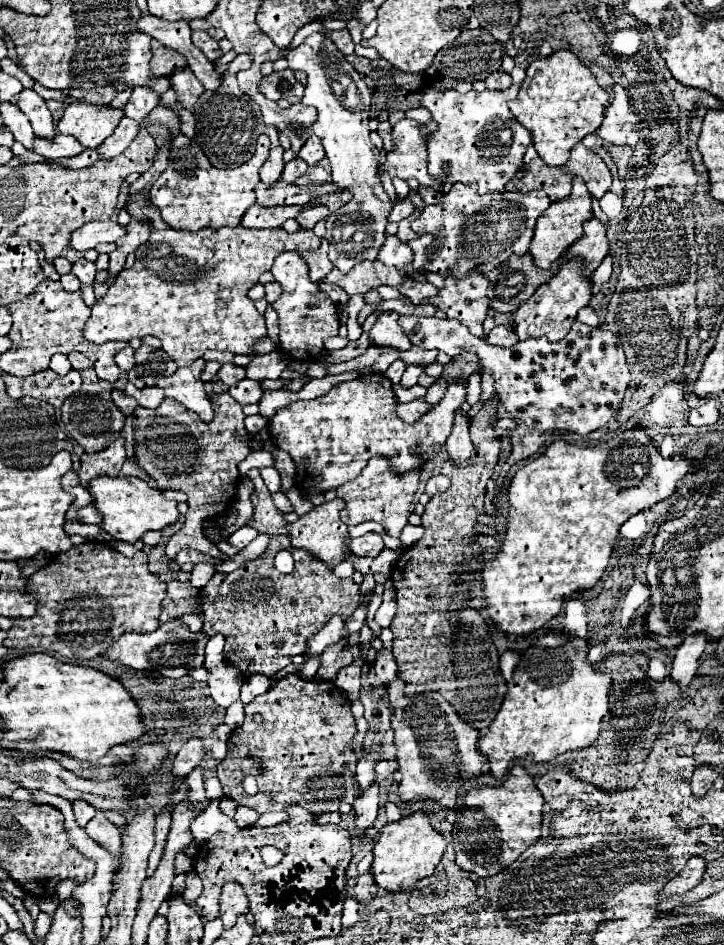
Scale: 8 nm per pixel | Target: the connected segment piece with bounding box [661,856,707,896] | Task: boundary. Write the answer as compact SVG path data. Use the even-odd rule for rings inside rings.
M701 856L689 858L687 864L685 864L685 868L683 868L675 878L671 878L671 880L665 884L665 888L661 890L661 894L663 894L663 896L683 894L683 892L695 888L695 886L701 882L703 874L705 874L705 866L707 866L705 858L701 858Z

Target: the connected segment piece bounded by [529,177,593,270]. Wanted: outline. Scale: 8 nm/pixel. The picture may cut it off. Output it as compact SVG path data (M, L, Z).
M575 177L572 181L572 191L565 200L557 200L557 202L551 202L551 206L537 218L537 224L535 224L535 234L533 234L533 240L531 240L531 256L533 256L533 262L539 266L539 268L545 268L549 270L553 262L561 260L569 246L581 238L583 234L583 228L581 224L591 218L593 212L591 212L591 194L587 192L587 186L585 182L581 182L580 177Z

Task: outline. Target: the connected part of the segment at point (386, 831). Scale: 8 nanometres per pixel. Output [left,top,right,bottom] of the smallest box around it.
[373,812,445,892]

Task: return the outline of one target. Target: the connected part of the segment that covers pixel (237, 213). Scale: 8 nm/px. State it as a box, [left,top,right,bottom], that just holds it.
[151,132,269,230]

